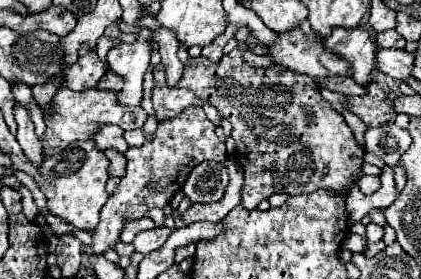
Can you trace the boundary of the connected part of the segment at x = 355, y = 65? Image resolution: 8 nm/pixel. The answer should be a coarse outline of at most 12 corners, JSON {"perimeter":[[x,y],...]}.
{"perimeter":[[335,28],[323,46],[369,84],[375,44],[365,28]]}

